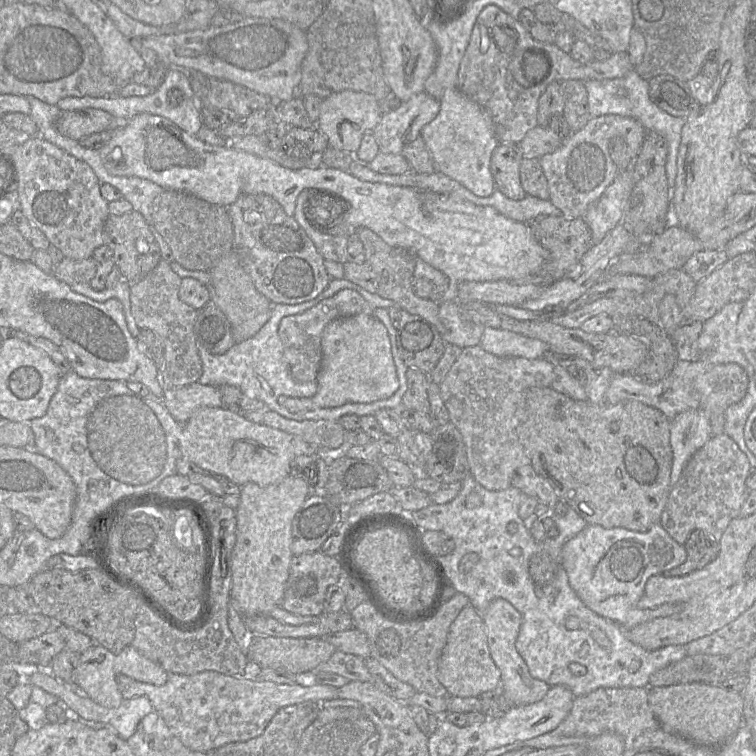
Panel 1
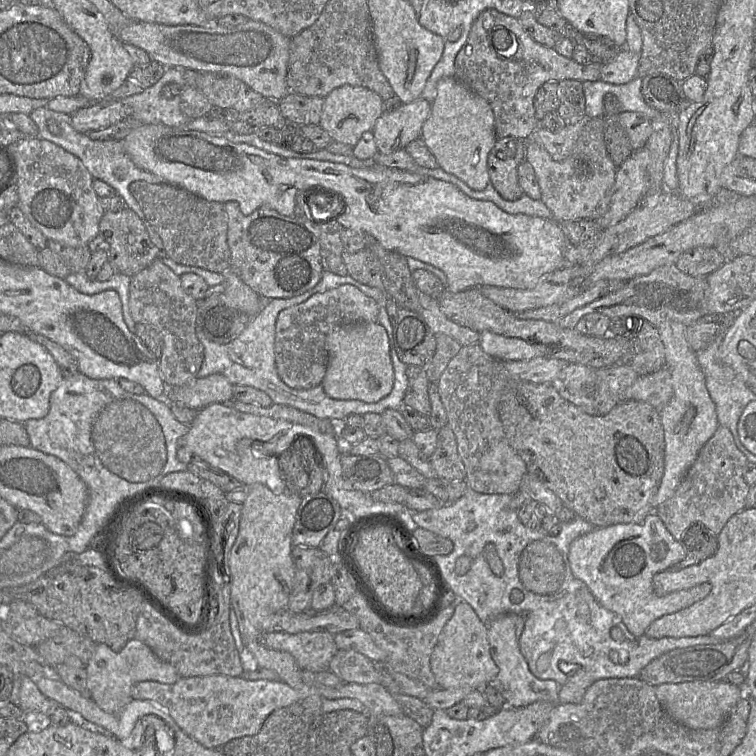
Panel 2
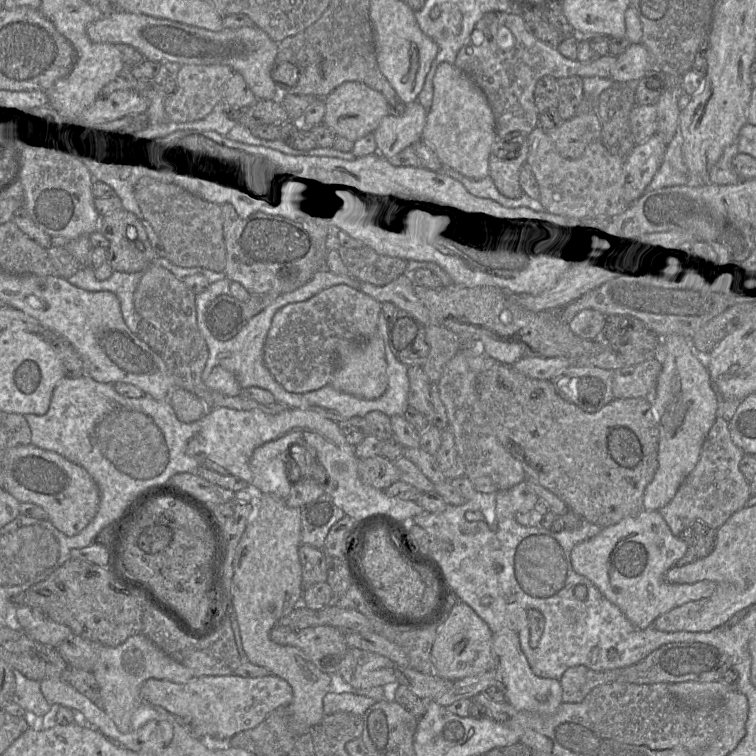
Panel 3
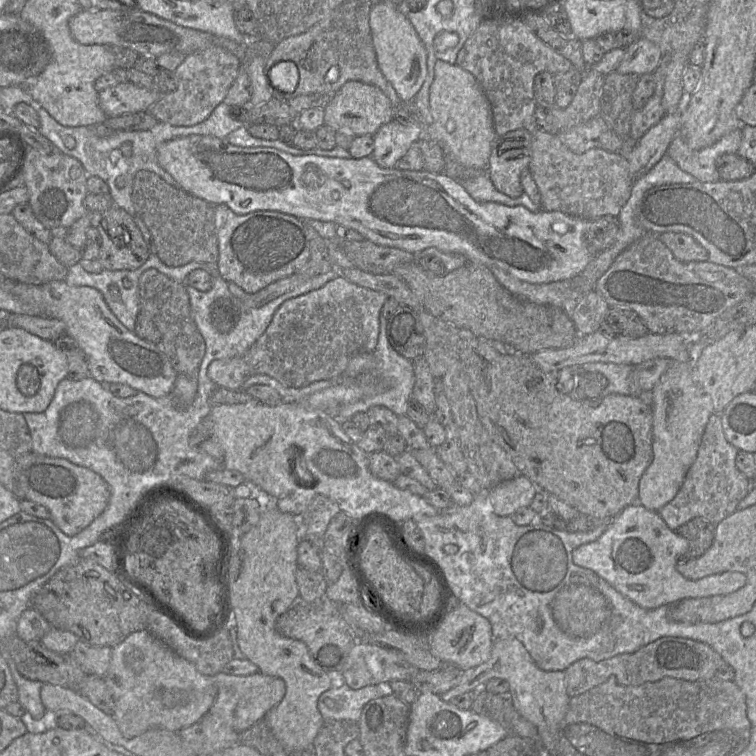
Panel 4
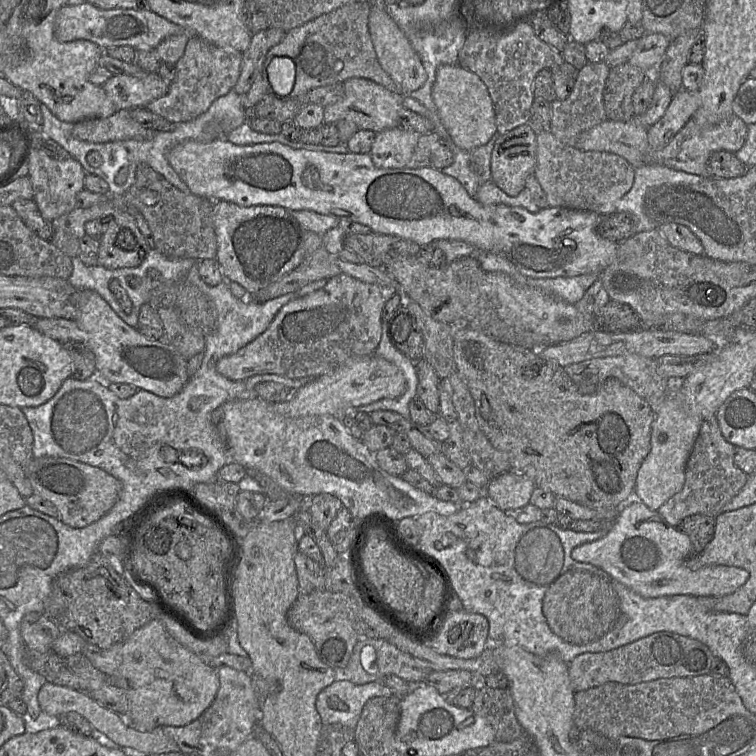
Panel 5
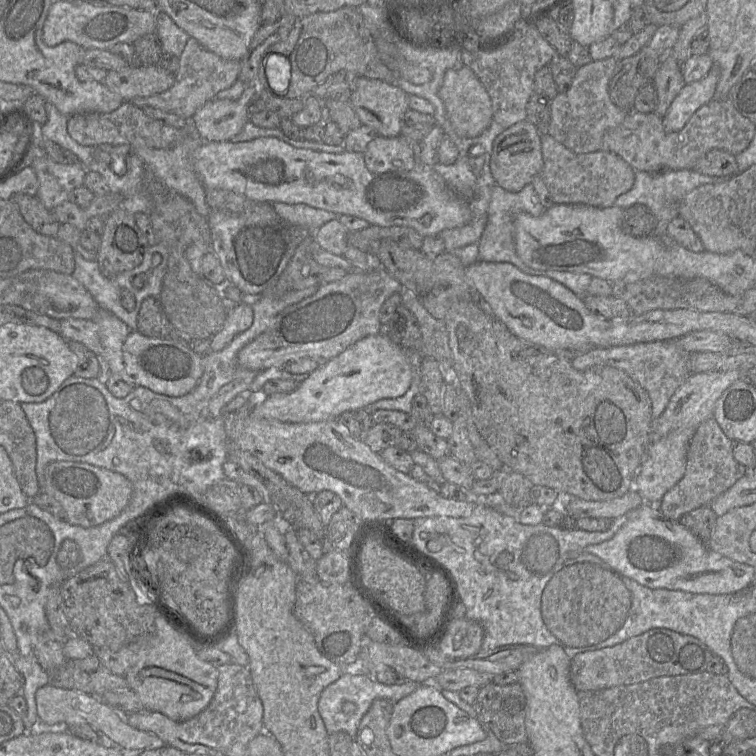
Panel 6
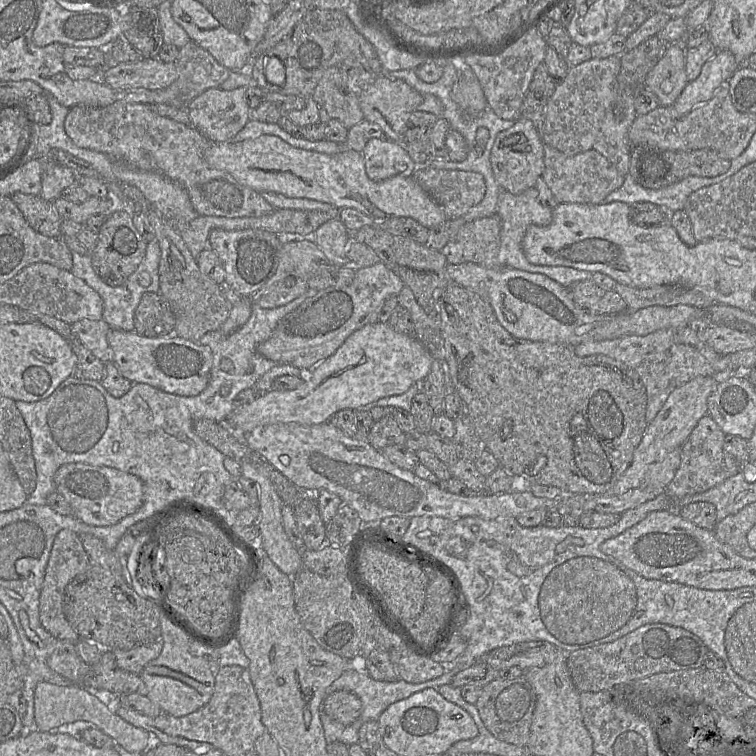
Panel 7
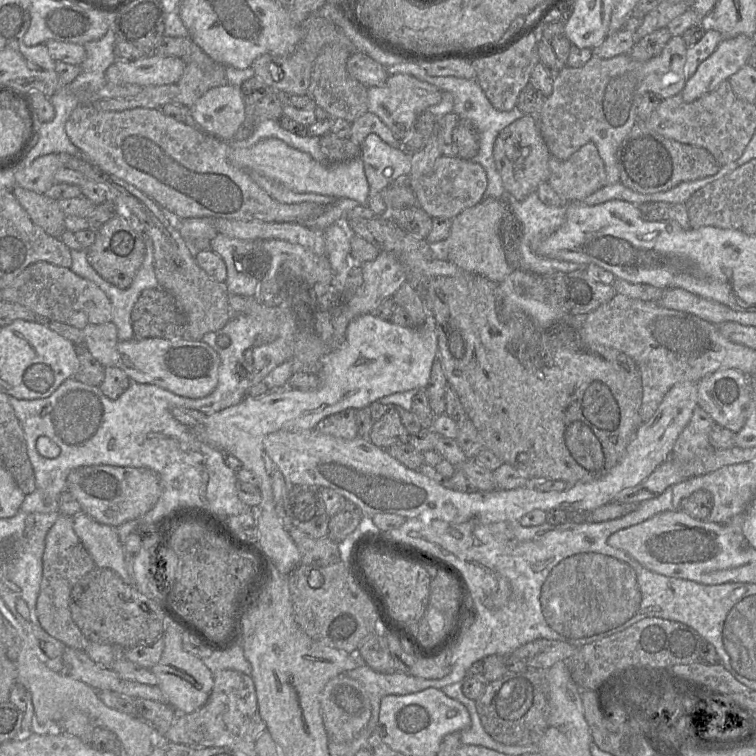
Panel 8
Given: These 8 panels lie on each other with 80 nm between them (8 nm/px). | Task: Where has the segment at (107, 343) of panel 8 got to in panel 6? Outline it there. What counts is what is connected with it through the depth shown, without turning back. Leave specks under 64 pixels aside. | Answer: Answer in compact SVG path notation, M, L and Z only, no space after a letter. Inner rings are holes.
M63 319L60 321L59 334L67 341L82 343L98 357L101 356L102 345L95 320Z

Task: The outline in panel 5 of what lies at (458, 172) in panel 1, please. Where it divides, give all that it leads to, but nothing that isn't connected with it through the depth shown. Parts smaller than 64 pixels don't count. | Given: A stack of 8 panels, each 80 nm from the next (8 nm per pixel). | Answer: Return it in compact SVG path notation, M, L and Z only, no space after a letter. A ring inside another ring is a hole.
M458 63L437 67L432 97L442 124L459 148L467 151L478 148L496 133L495 110L486 85Z

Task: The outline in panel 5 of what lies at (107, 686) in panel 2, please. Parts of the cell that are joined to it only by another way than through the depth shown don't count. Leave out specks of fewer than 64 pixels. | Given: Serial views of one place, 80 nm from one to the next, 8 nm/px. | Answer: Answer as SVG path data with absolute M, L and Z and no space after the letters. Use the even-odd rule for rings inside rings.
M158 618L134 631L123 642L122 662L114 675L108 678L125 691L128 710L122 716L131 727L140 732L152 731L156 727L185 726L191 723L209 708L219 690L217 670L177 642Z

